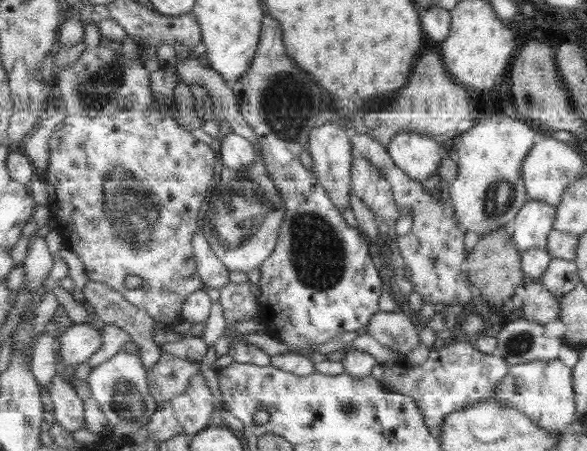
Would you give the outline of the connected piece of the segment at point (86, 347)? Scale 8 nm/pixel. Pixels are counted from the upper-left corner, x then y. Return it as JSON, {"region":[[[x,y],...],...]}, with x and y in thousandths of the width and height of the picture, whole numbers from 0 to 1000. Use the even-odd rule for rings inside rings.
{"region":[[[153,718],[119,721],[102,745],[102,803],[109,812],[143,807],[174,772],[177,745],[170,729],[157,727]]]}

